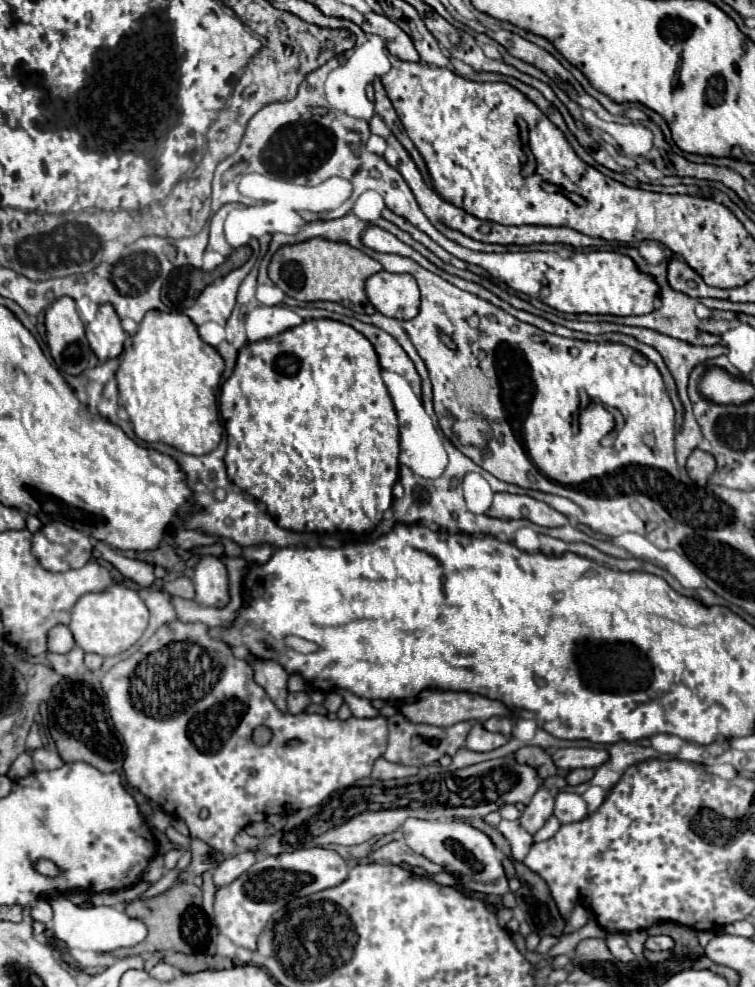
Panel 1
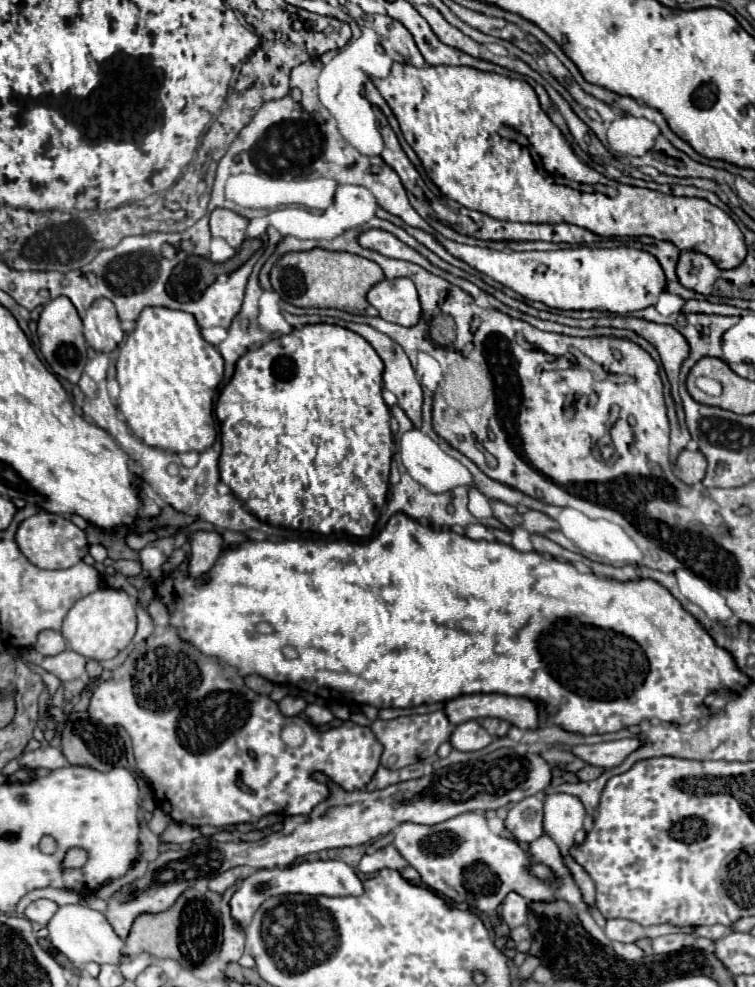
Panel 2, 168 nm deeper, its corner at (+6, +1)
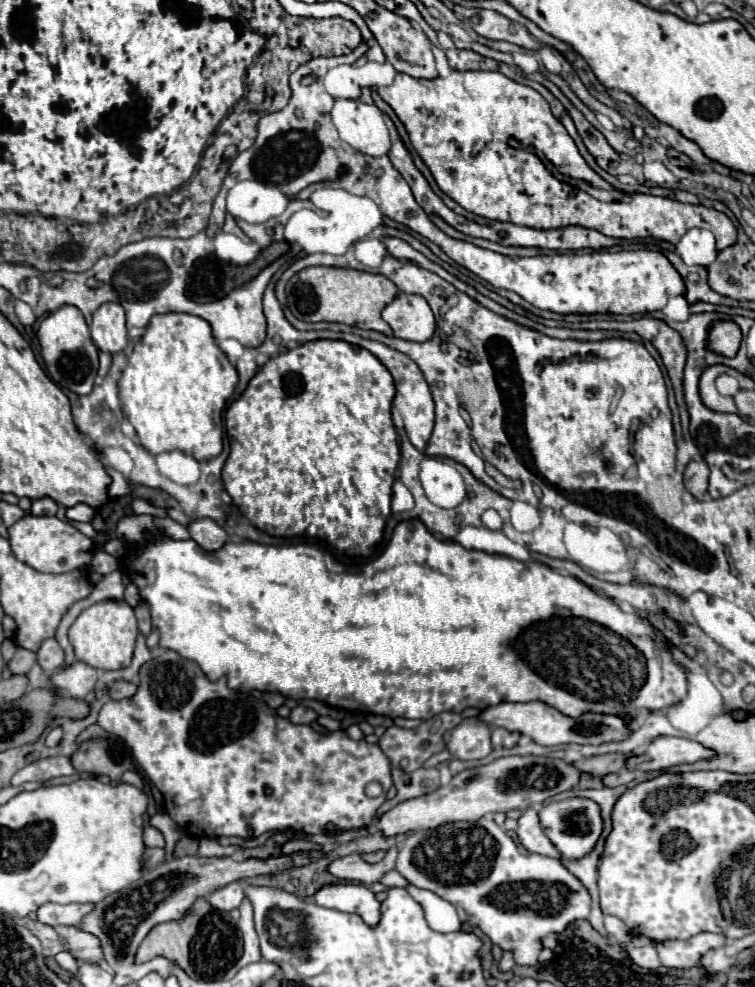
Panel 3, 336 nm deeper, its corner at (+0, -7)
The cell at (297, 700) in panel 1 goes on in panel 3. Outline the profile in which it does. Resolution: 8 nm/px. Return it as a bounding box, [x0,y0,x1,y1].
[290,706,318,724]

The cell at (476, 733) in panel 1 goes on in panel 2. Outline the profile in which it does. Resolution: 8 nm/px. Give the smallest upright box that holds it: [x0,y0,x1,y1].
[450,720,494,752]

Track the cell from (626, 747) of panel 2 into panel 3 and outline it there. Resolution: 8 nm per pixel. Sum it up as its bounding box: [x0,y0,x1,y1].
[628,736,716,770]

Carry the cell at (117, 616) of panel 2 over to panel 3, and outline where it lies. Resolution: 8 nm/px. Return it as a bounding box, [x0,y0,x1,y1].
[68,600,138,670]

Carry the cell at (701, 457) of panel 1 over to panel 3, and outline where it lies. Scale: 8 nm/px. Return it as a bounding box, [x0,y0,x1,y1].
[684,460,708,500]

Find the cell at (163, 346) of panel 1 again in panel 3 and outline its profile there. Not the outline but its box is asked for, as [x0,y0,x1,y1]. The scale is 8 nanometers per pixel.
[118,314,238,460]

